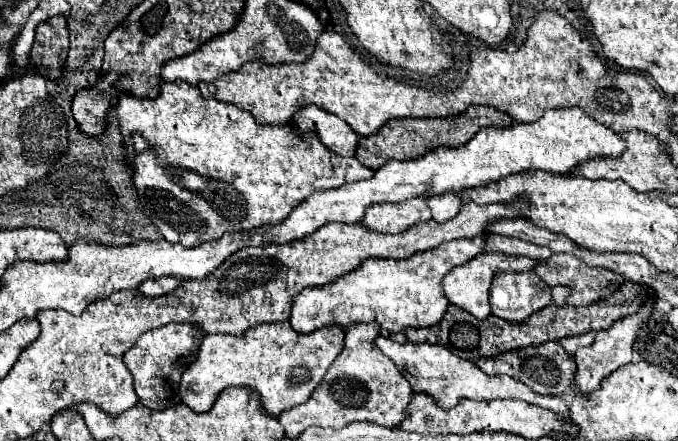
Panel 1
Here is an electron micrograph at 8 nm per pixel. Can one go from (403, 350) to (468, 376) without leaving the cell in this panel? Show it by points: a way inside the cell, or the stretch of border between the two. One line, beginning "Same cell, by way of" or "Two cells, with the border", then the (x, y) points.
Same cell, by way of (458, 369)

